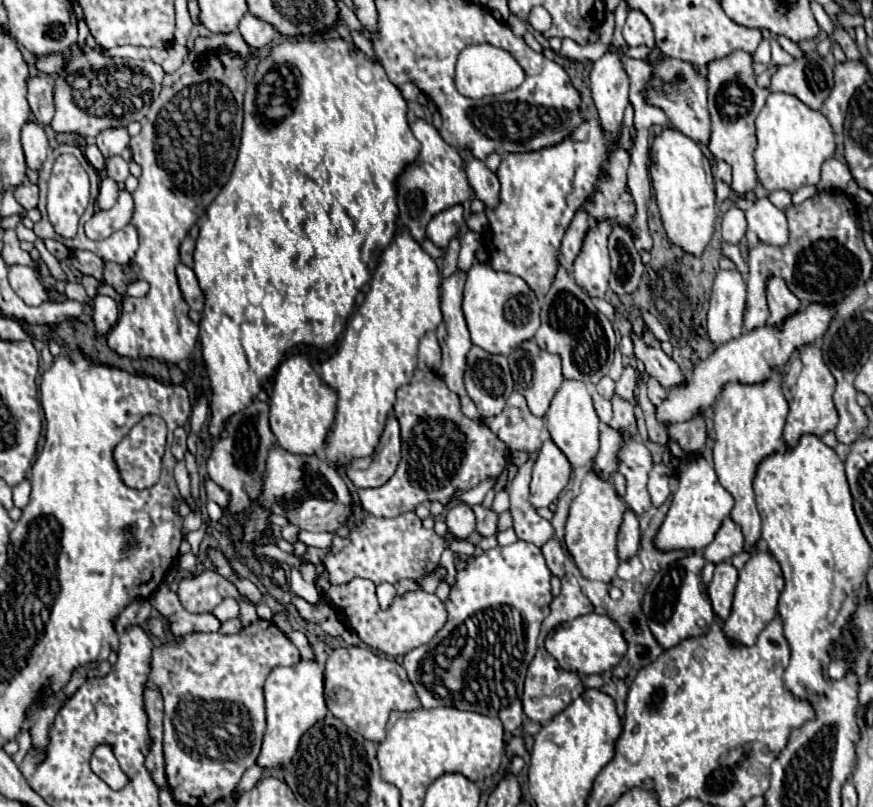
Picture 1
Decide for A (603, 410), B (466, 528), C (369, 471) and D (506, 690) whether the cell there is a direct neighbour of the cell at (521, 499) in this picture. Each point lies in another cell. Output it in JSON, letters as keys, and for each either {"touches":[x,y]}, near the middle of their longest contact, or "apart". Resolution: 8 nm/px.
{"A":"apart","B":"apart","C":"apart","D":{"touches":[529,542]}}

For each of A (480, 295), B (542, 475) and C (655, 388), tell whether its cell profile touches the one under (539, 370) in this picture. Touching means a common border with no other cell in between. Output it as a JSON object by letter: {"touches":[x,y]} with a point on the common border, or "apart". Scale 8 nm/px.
{"A":{"touches":[519,345]},"B":"apart","C":"apart"}

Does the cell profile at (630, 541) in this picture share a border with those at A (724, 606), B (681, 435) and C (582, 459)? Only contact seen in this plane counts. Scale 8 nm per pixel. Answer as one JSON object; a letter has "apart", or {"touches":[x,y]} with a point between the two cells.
{"A":"apart","B":"apart","C":"apart"}

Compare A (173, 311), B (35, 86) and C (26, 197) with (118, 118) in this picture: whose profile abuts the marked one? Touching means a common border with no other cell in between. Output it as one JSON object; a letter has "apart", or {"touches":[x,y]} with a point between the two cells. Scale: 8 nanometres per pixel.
{"A":{"touches":[151,102]},"B":{"touches":[53,102]},"C":"apart"}

